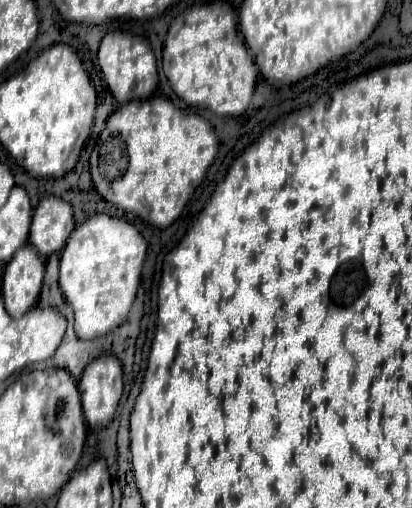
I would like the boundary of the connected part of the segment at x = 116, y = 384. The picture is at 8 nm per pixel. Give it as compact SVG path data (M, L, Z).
M110 354L92 360L80 378L78 390L88 426L92 430L106 428L114 420L124 390L120 360Z

